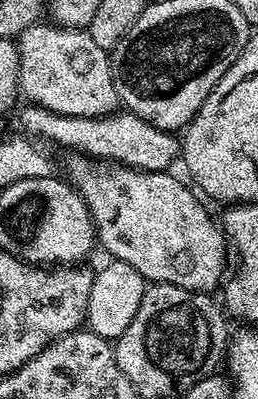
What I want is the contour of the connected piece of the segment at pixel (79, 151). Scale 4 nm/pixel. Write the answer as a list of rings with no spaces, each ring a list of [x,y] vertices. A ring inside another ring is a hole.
[[[25,104],[20,113],[20,125],[36,137],[45,137],[64,149],[73,149],[76,155],[88,159],[99,159],[117,165],[129,165],[131,169],[164,171],[168,164],[178,157],[178,141],[171,132],[146,123],[138,115],[127,111],[117,111],[107,117],[67,117],[58,115],[41,105]]]

